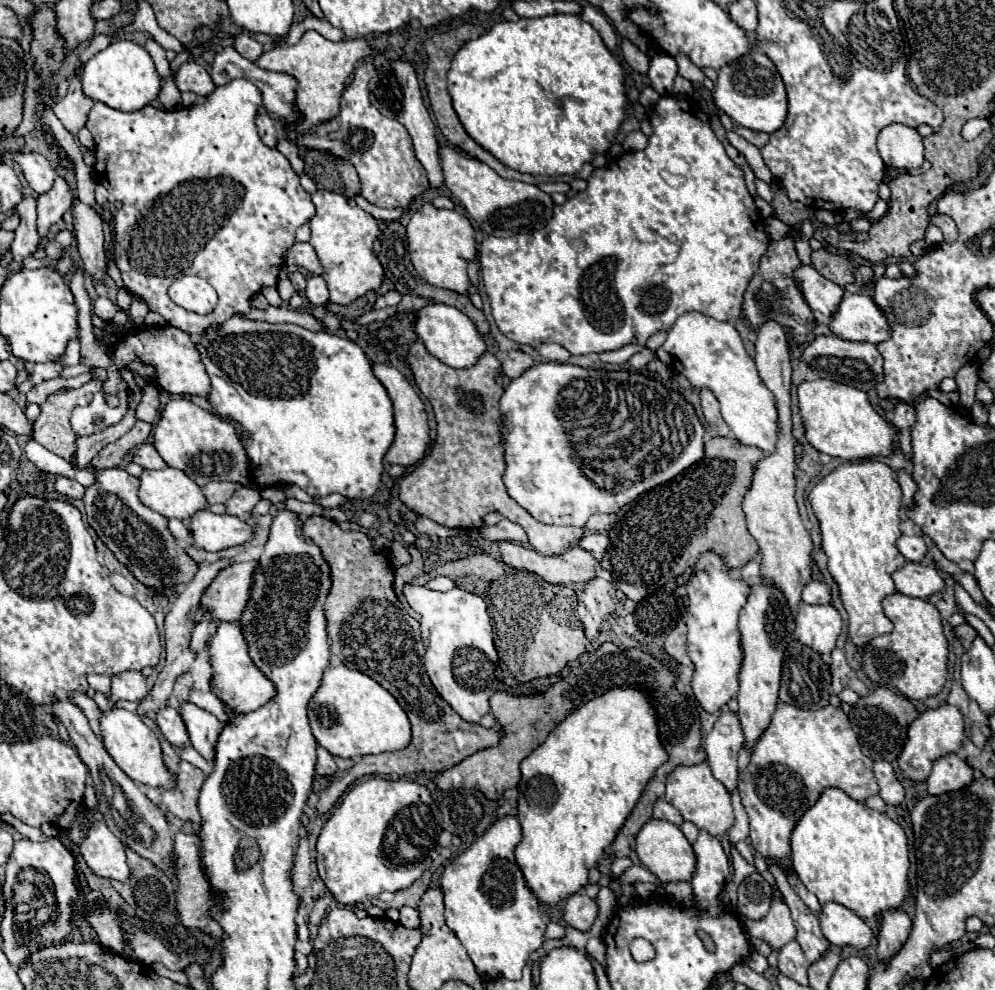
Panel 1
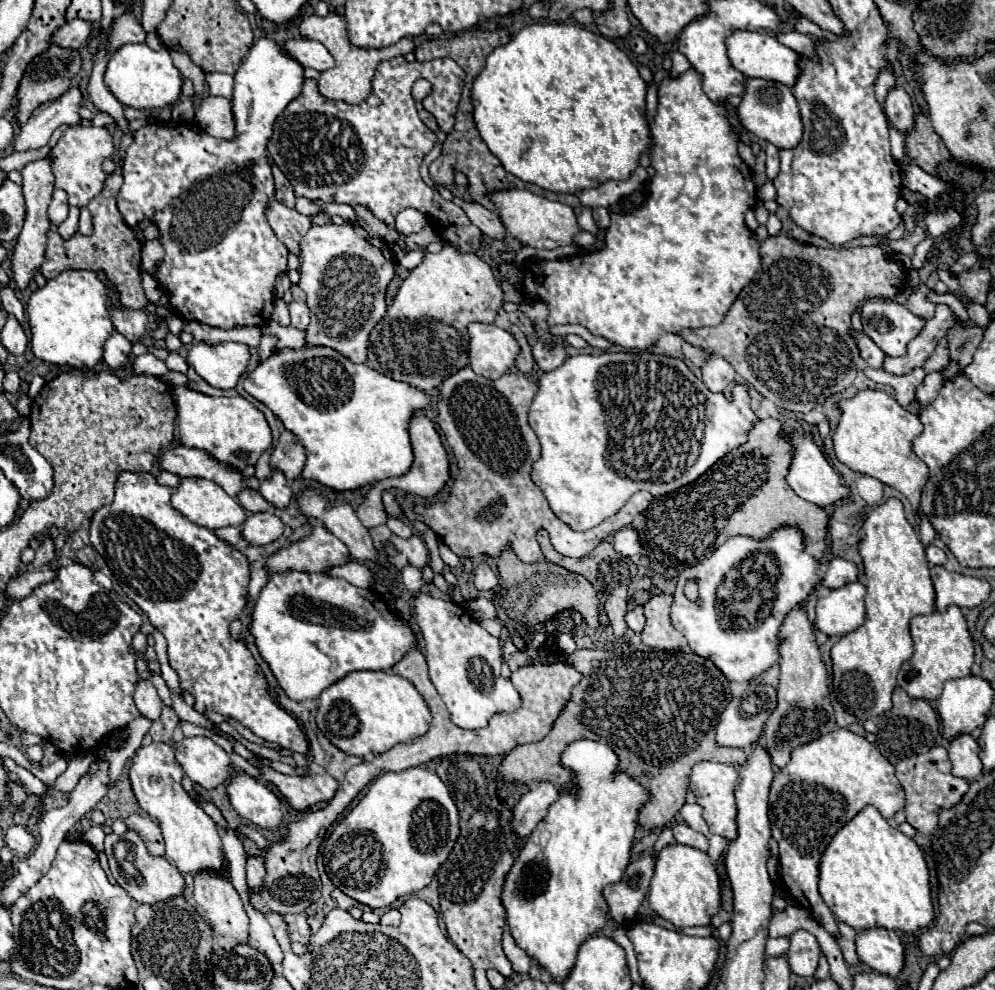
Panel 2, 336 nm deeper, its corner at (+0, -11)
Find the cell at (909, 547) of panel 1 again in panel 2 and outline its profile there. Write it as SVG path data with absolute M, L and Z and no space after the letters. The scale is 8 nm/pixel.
M930 546L930 548L926 548L926 558L928 558L928 562L930 564L946 564L946 554L944 554L944 550L940 550L938 546Z

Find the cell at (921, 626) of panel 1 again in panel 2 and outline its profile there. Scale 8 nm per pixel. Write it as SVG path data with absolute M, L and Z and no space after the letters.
M950 606L946 612L914 616L910 620L910 632L914 640L914 656L900 668L898 684L912 698L922 698L928 702L936 700L940 698L946 680L970 674L974 664L974 640L960 606Z

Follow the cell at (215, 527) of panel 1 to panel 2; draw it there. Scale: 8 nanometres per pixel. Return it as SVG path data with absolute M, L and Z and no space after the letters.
M250 514L242 526L244 538L252 546L264 546L280 538L284 532L284 524L276 514Z

